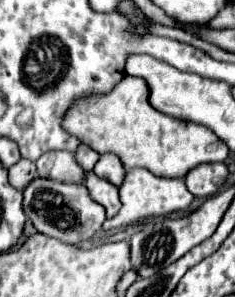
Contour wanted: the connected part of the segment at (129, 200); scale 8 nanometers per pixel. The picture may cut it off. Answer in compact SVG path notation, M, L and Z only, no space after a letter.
M145 168L127 170L125 182L119 188L119 194L121 194L123 208L119 210L119 214L115 218L111 218L111 220L107 220L103 224L105 230L129 226L129 224L133 224L137 220L143 220L143 218L149 218L149 216L167 216L167 214L173 214L173 212L179 212L179 210L187 210L191 206L191 202L193 202L193 194L187 190L183 180L159 178L159 176L153 176Z

